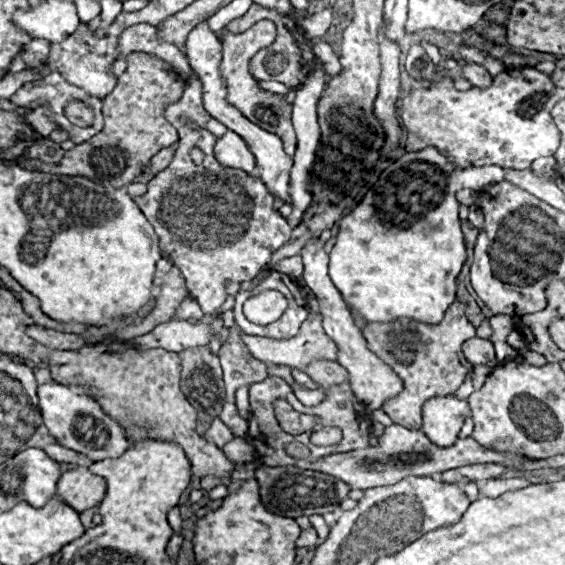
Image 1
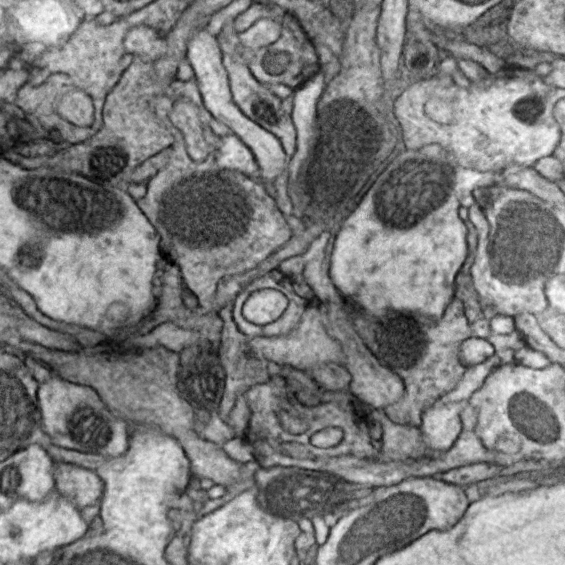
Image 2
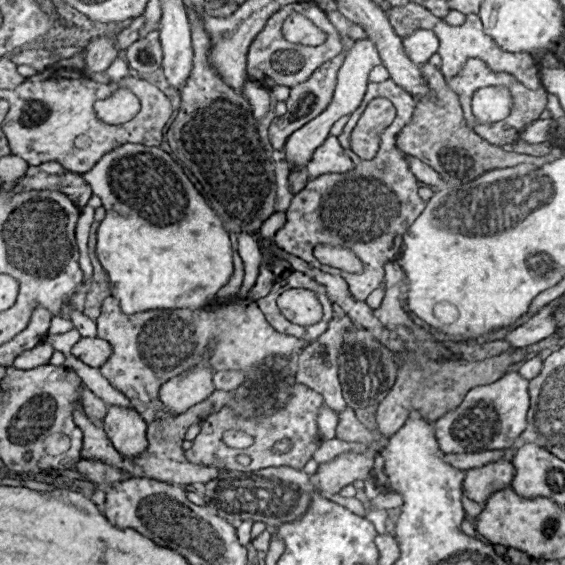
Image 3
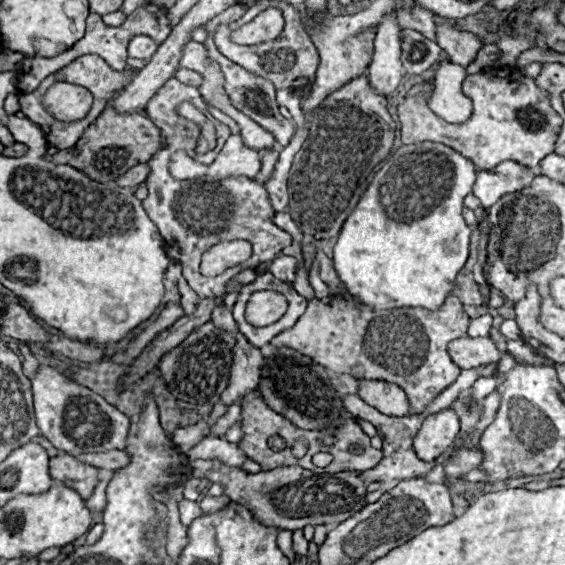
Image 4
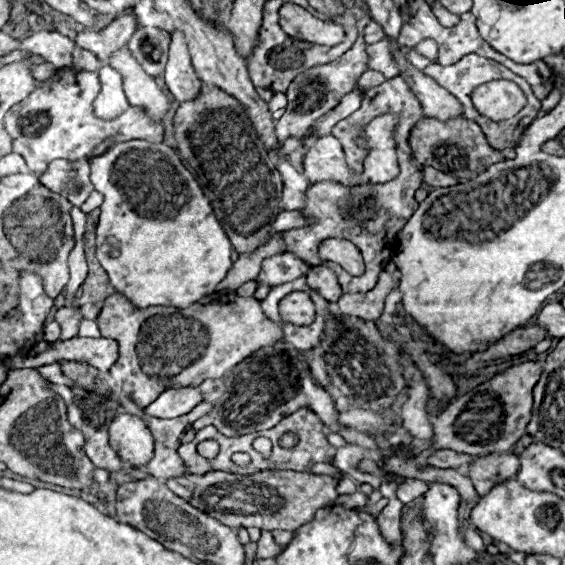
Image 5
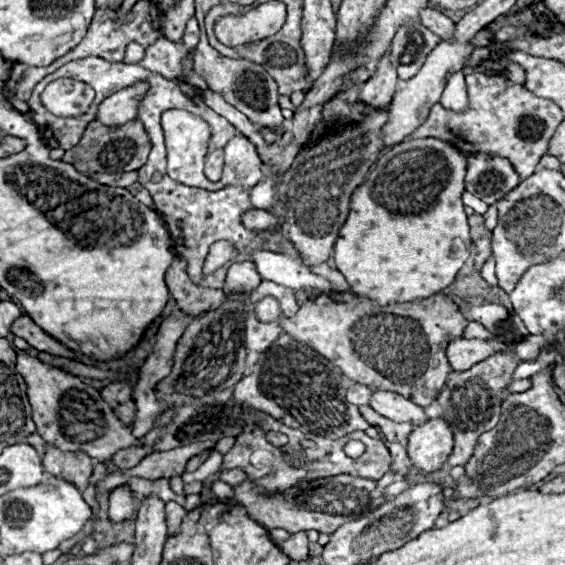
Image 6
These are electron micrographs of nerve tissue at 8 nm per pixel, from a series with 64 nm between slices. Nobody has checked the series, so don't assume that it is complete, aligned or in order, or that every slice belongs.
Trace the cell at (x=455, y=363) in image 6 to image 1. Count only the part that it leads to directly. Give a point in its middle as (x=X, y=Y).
(x=477, y=351)

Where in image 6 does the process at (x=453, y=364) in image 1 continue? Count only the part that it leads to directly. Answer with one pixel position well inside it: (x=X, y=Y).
(x=392, y=348)

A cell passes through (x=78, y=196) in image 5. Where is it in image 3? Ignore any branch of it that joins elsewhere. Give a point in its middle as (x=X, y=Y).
(x=50, y=177)

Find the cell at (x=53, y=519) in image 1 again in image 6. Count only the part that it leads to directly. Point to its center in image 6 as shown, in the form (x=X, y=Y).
(x=38, y=519)

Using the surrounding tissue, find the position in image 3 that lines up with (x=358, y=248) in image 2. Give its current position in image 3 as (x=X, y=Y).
(x=206, y=248)

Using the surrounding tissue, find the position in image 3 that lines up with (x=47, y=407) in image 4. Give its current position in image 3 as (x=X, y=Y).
(x=517, y=407)

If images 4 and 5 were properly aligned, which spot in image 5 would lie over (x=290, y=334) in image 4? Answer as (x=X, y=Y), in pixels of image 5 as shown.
(x=274, y=334)

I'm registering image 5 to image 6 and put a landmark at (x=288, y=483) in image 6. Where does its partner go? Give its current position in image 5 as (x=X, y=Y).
(x=276, y=483)

